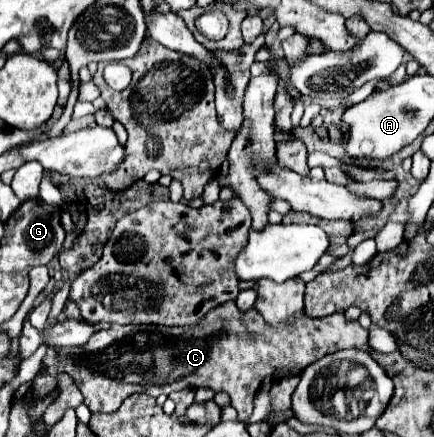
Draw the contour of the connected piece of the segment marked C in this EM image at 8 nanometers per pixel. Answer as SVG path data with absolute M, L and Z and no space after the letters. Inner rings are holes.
M228 301L228 303L224 303L224 305L220 305L220 307L216 307L214 311L210 311L198 325L194 325L194 327L154 327L154 325L112 325L110 329L104 329L104 331L98 331L98 333L94 333L92 337L90 337L90 341L88 343L84 343L84 345L78 345L78 347L52 347L52 349L48 349L48 353L46 353L46 357L44 357L44 361L42 361L42 365L46 367L46 371L52 375L52 377L58 377L58 375L62 375L62 373L68 373L74 381L76 381L76 387L82 391L82 395L84 395L84 405L92 411L92 413L96 413L96 411L102 411L102 413L110 413L110 411L116 411L120 405L122 405L122 401L126 399L126 397L130 397L132 393L146 393L146 395L150 395L150 397L158 397L158 395L170 395L172 391L180 391L180 389L184 389L184 387L210 387L212 391L224 391L224 393L228 393L230 395L230 405L238 411L238 421L248 421L250 419L250 415L252 415L252 411L248 411L248 405L246 403L252 403L254 399L256 399L256 393L258 393L258 389L260 389L260 383L262 383L262 379L268 375L268 377L276 377L276 379L280 379L280 377L290 377L290 375L300 375L308 365L312 365L314 361L318 361L318 359L322 359L324 355L328 355L328 353L334 353L334 351L338 351L338 349L348 349L348 347L356 347L356 349L364 349L364 351L370 351L368 349L368 331L366 329L362 329L356 321L354 323L346 323L346 319L344 319L344 313L334 313L334 315L330 315L330 317L324 317L324 319L310 319L310 317L306 317L304 313L302 315L296 315L294 319L290 319L290 323L286 323L286 327L278 327L278 329L274 329L274 327L268 327L266 323L264 323L264 319L262 319L262 315L258 315L258 311L256 309L250 309L250 311L246 311L246 313L242 313L242 311L238 311L238 307L236 307L236 303L234 301Z

